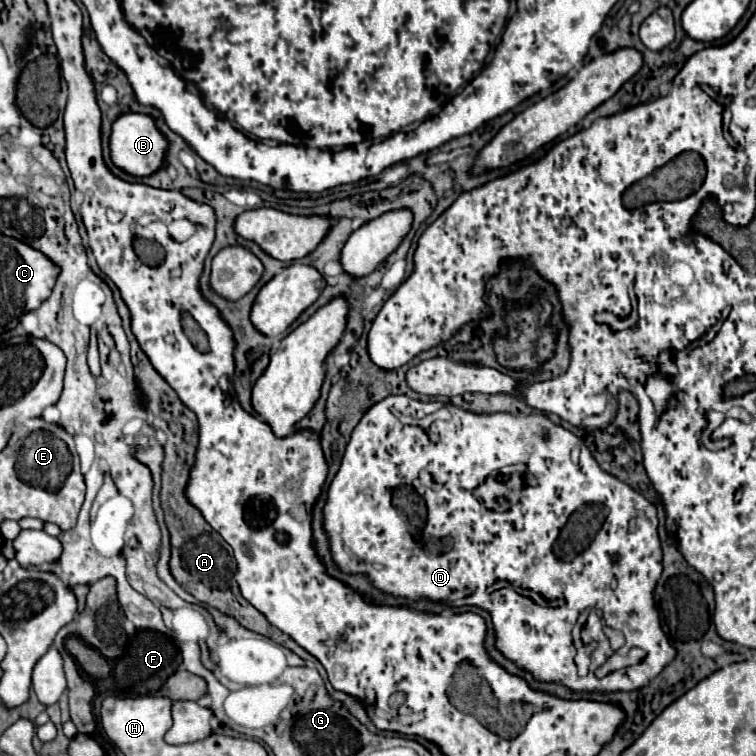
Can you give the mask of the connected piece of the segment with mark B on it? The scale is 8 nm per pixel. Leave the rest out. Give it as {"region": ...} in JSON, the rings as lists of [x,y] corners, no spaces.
{"region":[[[129,112],[119,116],[113,122],[113,132],[111,132],[111,160],[115,166],[121,170],[133,174],[133,176],[151,176],[157,170],[163,168],[165,156],[167,156],[169,140],[165,134],[155,126],[153,116],[149,114],[137,114]]]}

